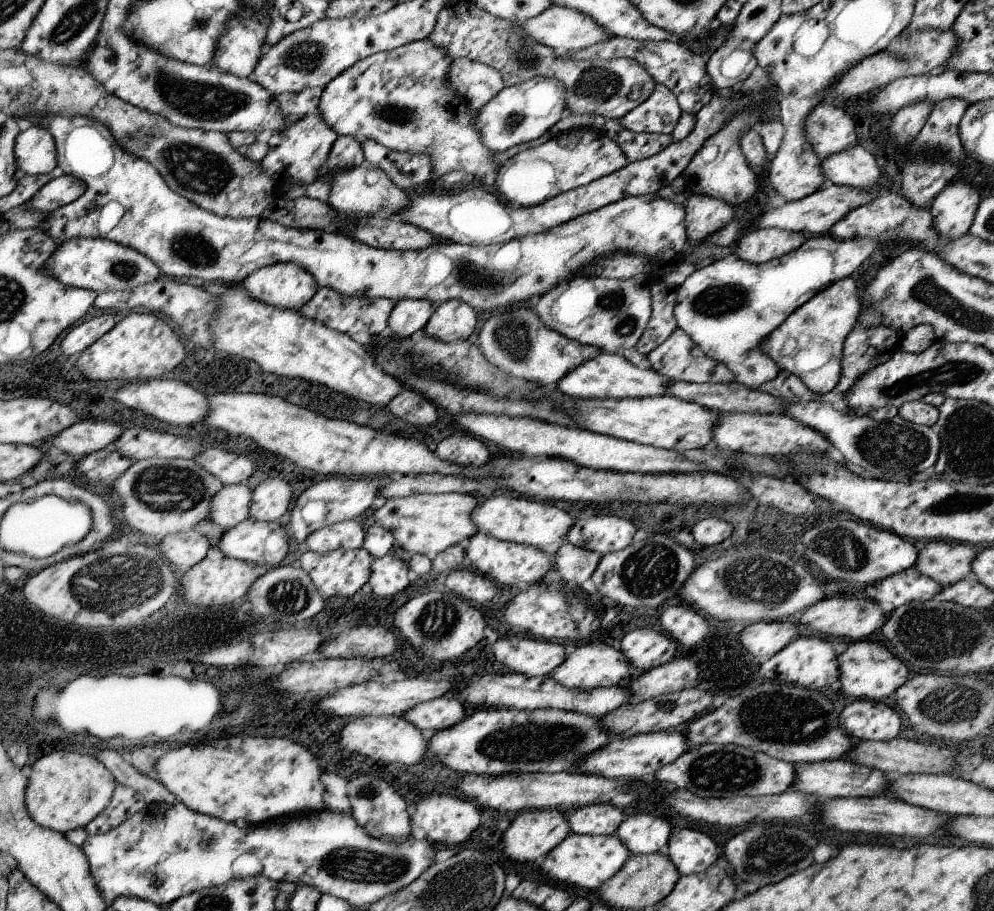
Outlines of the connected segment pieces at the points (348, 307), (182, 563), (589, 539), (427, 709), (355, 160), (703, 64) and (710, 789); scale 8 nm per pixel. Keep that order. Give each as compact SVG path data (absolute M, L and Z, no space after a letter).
M319 288L317 294L311 298L311 302L299 310L299 314L305 316L307 320L321 322L329 330L335 330L335 332L341 332L347 336L351 336L355 332L379 336L379 334L387 332L387 320L389 320L393 306L395 306L395 302L391 302L391 300L359 300L359 298L347 298L329 288Z
M189 530L189 532L171 534L171 536L161 538L157 550L181 574L185 574L191 566L195 566L197 562L201 562L207 556L207 552L211 550L209 542L211 542L211 538L205 538L205 536L197 534L195 530Z
M577 516L577 522L569 528L565 542L577 548L597 552L599 556L619 552L627 548L637 526L617 516Z
M441 696L409 708L407 712L403 712L401 718L411 722L425 736L433 736L437 730L451 728L465 716L463 702L459 702L455 696Z
M337 136L337 140L331 146L331 152L327 154L327 162L323 164L329 174L345 172L359 168L365 162L363 150L361 150L361 140L353 136Z
M609 38L607 42L589 46L581 52L573 52L573 54L563 54L563 58L567 60L611 60L611 58L631 58L635 62L639 62L645 72L655 80L655 84L663 84L671 90L671 94L675 94L681 112L687 114L697 114L705 104L709 104L715 86L711 82L711 76L707 74L707 60L705 56L697 56L693 52L689 52L689 48L685 48L681 42L637 42L637 40L629 40L629 38Z
M703 744L685 750L673 764L661 766L653 774L653 780L677 790L689 790L701 798L755 798L783 794L793 784L793 776L793 764L771 758L763 752L753 752L749 748L733 744Z

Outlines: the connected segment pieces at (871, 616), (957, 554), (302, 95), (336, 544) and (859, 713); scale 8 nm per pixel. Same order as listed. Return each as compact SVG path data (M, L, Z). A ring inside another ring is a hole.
M823 598L817 604L805 608L799 616L797 616L797 624L805 624L807 628L811 628L813 632L821 632L825 636L831 636L835 640L863 640L865 636L869 636L871 632L879 630L887 620L887 614L875 604L875 602L867 602L867 600L857 600L857 598Z
M935 540L917 550L913 568L917 568L919 574L935 580L943 588L965 580L971 574L971 562L975 560L975 556L977 554L965 544Z
M307 88L307 90L295 92L295 94L275 94L275 100L279 102L281 112L289 120L295 122L297 118L303 118L305 114L311 114L317 110L321 92L323 92L323 88Z
M343 520L343 522L311 532L305 538L303 548L315 554L327 554L339 548L359 550L363 548L363 540L365 540L365 532L361 530L361 526L355 520Z
M855 700L839 714L839 726L857 742L891 742L899 734L899 712L873 700Z

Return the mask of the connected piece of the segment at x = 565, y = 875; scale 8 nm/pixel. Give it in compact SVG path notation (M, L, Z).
M569 834L553 850L549 850L541 862L541 870L551 882L563 882L583 890L595 890L609 880L631 856L631 852L619 842L617 836L577 836Z

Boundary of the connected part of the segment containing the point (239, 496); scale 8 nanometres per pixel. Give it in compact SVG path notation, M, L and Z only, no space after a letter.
M247 484L223 486L209 502L209 520L223 528L233 528L249 518L251 492Z

